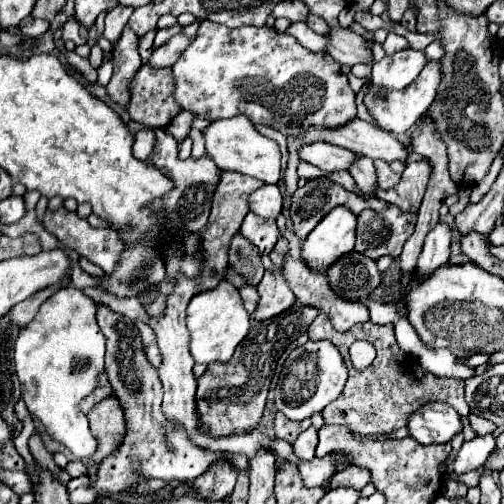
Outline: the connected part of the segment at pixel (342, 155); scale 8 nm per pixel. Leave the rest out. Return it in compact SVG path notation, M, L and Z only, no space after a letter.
M316 142L316 144L306 144L300 150L300 160L306 160L314 166L318 166L322 172L338 172L338 170L348 170L354 164L356 154L346 148L338 148L326 142Z

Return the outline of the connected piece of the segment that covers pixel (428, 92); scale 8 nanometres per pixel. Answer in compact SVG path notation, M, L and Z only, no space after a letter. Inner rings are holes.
M430 60L426 64L426 68L422 70L422 74L418 74L418 78L410 86L406 86L404 90L386 92L386 94L378 96L378 100L372 94L372 88L368 88L366 98L364 98L364 104L366 104L368 112L374 116L374 120L378 122L378 126L382 126L386 132L392 132L392 134L406 132L410 126L414 126L426 114L426 110L430 108L430 104L438 96L438 86L440 86L440 80L442 80L440 66L442 66L440 60Z

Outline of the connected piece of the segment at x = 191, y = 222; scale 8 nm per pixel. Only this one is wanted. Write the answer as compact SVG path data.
M156 130L156 146L152 152L152 162L154 166L168 178L174 180L174 190L170 194L166 194L166 198L160 198L158 202L154 202L154 208L166 208L164 218L166 218L166 230L170 230L170 234L176 232L198 232L206 226L208 214L210 214L210 206L212 206L212 198L218 186L218 180L222 176L222 170L208 158L186 158L180 160L178 158L178 142L174 136L170 136L166 130Z

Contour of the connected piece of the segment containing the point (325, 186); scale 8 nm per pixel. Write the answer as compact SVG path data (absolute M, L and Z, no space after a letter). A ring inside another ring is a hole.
M328 178L308 180L304 188L298 188L290 200L290 220L300 238L306 238L314 226L328 214L334 206L348 206L354 214L360 214L366 208L384 210L390 204L376 198L372 202L362 200L358 194L350 194L340 184L332 184Z

